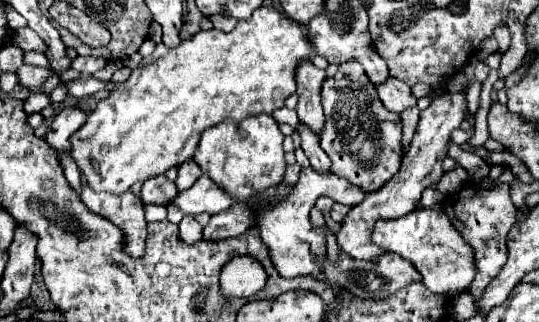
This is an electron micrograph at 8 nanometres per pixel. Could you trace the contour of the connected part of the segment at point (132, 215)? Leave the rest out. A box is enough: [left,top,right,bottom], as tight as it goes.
[81,175,147,257]

